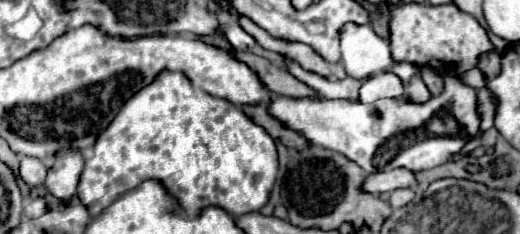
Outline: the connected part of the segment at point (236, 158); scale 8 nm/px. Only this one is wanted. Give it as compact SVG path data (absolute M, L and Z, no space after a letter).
M163 72L155 84L149 84L119 110L119 116L107 126L107 132L99 136L93 146L93 154L85 160L77 196L81 204L95 218L111 200L117 200L123 192L139 186L143 180L159 180L181 204L183 212L197 218L207 206L221 206L233 216L247 212L259 212L271 196L279 170L279 158L273 138L265 128L257 126L245 116L243 110L233 106L229 100L211 96L203 88L191 84L181 72Z

